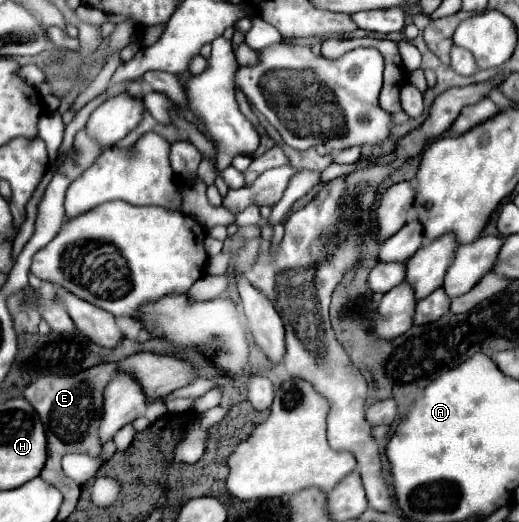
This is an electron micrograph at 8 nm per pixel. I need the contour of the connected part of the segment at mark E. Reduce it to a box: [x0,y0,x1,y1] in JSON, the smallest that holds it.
[24,364,116,502]

